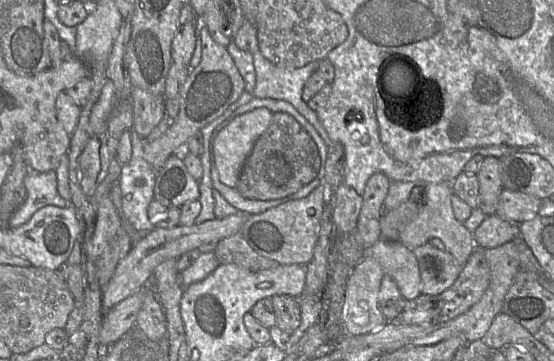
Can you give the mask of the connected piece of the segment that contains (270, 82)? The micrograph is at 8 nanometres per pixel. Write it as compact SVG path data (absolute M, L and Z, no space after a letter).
M260 50L253 54L253 61L256 72L253 96L289 102L313 125L328 147L332 141L327 131L319 120L316 111L312 110L302 99L304 84L311 74L318 69L319 62L312 61L297 70L286 70L272 64L262 55Z

